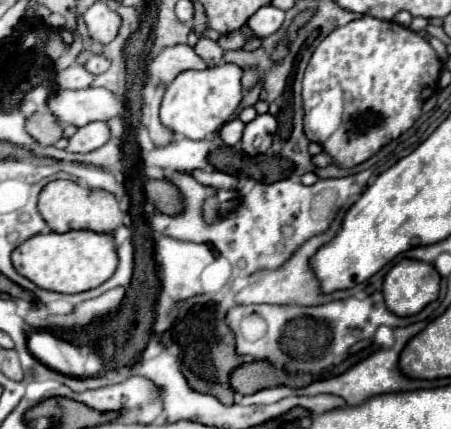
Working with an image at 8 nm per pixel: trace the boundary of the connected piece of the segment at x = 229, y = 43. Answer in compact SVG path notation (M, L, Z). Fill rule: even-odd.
M231 31L229 35L221 35L221 39L217 41L223 49L243 49L243 45L249 41L251 37L241 33L241 31Z

